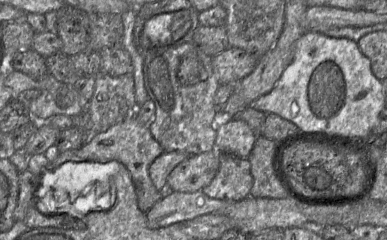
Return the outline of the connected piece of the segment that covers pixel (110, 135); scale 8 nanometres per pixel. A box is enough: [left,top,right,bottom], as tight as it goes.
[67,116,164,213]

